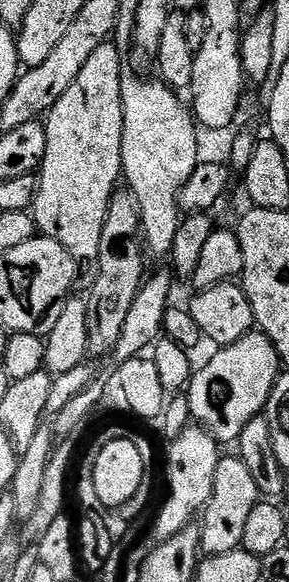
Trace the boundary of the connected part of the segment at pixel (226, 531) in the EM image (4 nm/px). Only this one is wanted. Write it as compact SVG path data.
M223 456L218 461L216 476L212 484L212 496L205 510L200 514L201 553L209 556L220 552L232 552L241 547L244 540L244 527L252 508L260 501L258 488L248 467L239 456Z

